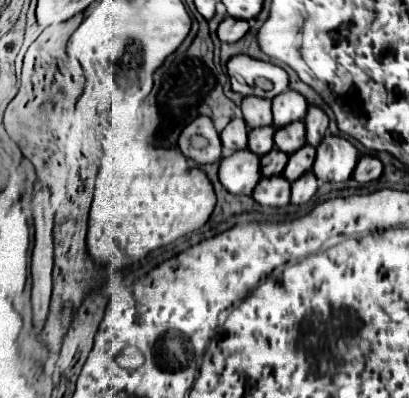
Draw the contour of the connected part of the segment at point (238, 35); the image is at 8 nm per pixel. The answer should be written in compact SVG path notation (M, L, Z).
M227 16L217 28L217 36L221 42L237 42L247 34L247 30L249 30L247 20L237 20L237 18Z

